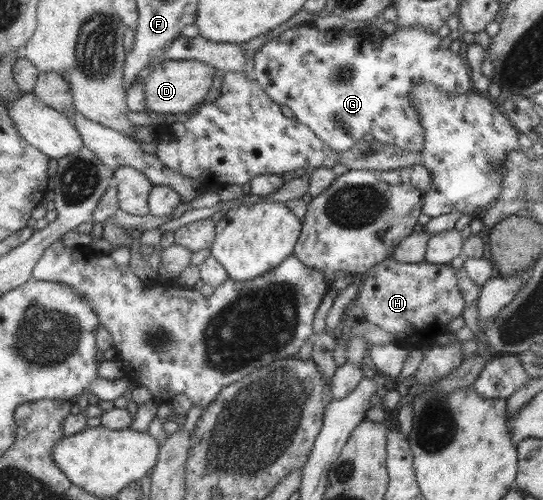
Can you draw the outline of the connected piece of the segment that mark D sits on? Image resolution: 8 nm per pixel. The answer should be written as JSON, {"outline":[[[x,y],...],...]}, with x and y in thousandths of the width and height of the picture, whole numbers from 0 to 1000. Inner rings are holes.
{"outline":[[[363,120],[298,122],[282,136],[265,162],[265,190],[273,222],[317,230],[346,228],[357,222],[389,176],[396,136]]]}

